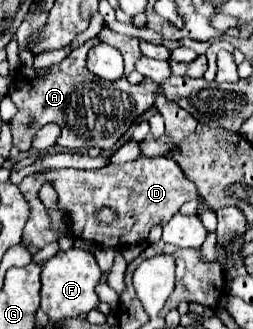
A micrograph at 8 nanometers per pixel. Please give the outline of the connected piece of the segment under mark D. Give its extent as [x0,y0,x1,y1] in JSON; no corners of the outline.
[20,156,198,248]

